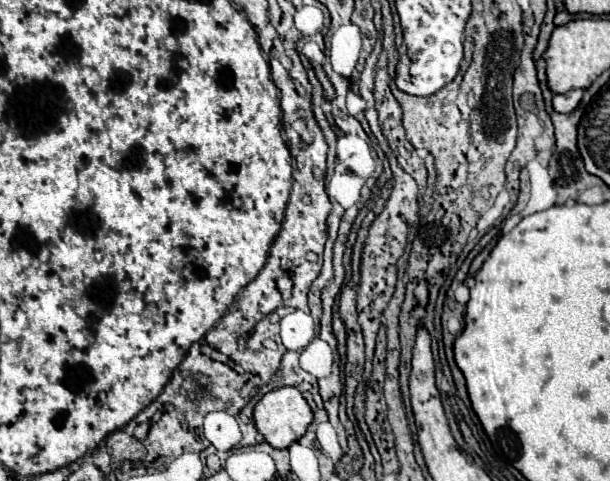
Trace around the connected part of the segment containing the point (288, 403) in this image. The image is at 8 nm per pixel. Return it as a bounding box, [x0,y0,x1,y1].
[254,386,312,448]

